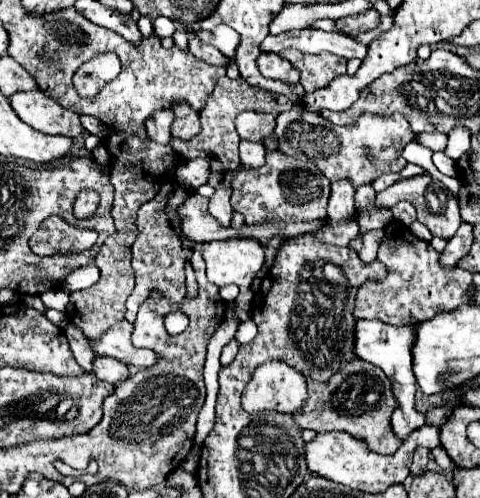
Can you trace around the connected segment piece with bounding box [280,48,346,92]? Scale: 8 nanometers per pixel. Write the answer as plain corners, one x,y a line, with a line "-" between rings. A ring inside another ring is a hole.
280,50
280,56
302,72
306,92
326,88
334,78
346,74
346,60
334,54
306,54
300,50

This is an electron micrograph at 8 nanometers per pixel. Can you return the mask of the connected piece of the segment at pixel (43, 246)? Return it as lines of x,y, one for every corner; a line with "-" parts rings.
52,215
42,222
35,238
30,238
29,246
38,256
70,254
70,252
78,254
91,248
97,238
96,231
74,228
66,224
60,216

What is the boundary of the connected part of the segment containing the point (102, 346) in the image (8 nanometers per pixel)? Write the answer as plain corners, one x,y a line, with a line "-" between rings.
122,320
114,324
108,332
104,332
98,340
90,340
90,348
94,356
110,356
124,364
134,364
138,368
152,366
158,358
148,348
136,348
130,340
132,336
132,324
128,320

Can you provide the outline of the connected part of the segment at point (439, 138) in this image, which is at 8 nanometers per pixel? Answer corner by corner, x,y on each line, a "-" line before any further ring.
434,131
431,136
427,133
420,133
416,135
416,141
432,150
444,150
446,148
446,134

